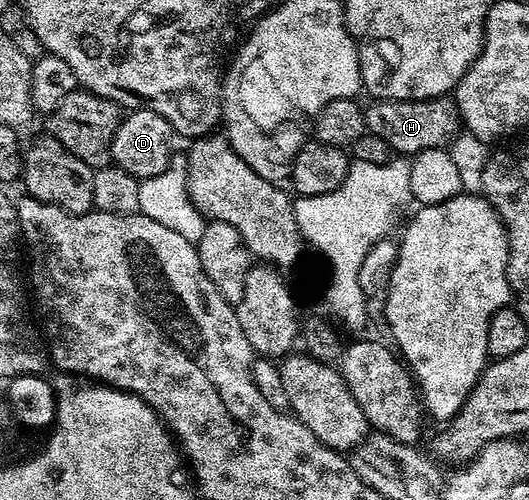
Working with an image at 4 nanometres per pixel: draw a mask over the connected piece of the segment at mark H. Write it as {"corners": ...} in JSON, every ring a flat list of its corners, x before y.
{"corners":[[451,96,426,98,420,102,385,102,375,100,363,111,367,125,366,133,379,134,396,155,414,156,426,150,441,150,450,147,461,133,459,109]]}

